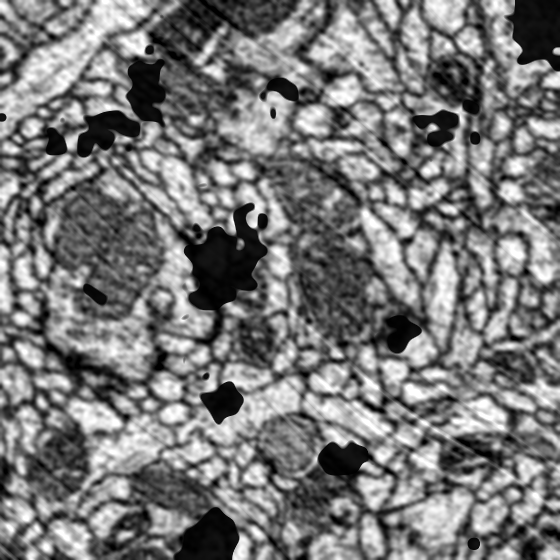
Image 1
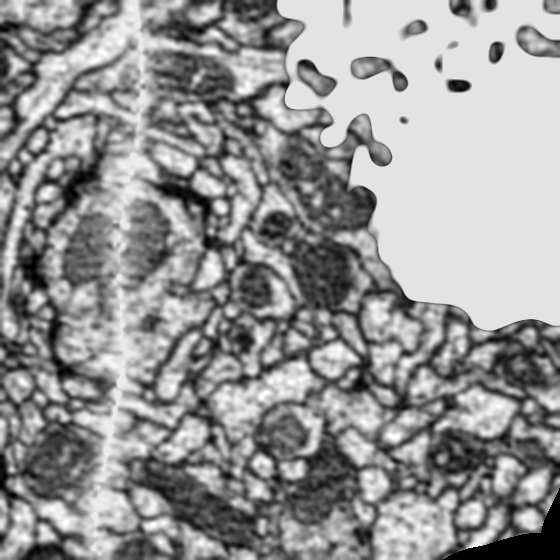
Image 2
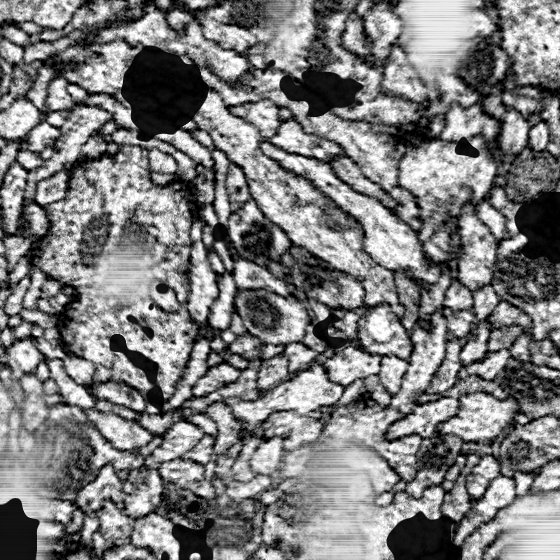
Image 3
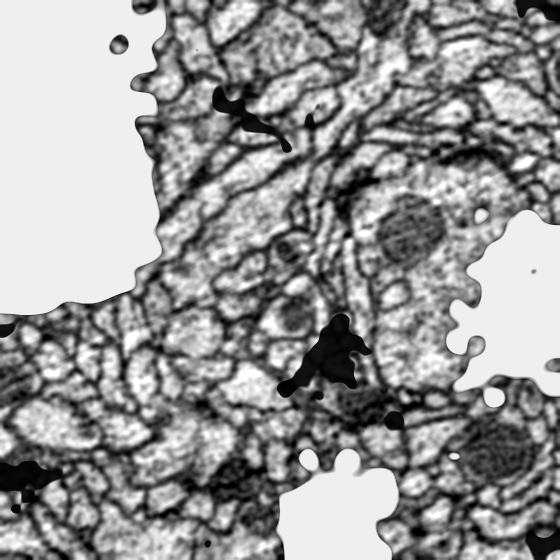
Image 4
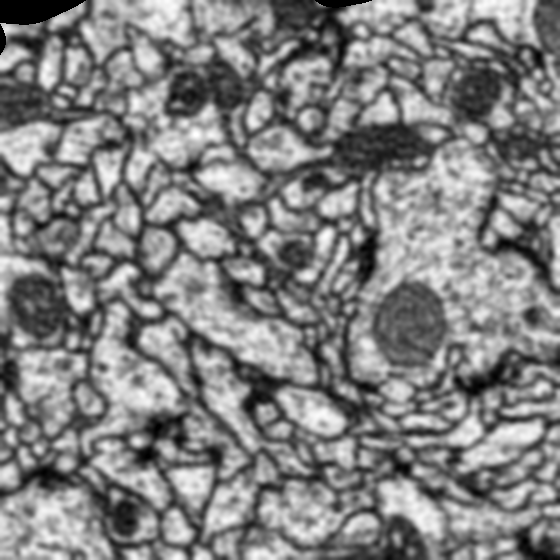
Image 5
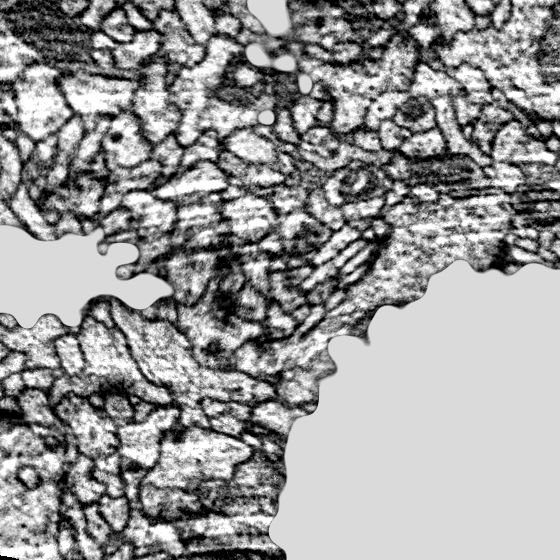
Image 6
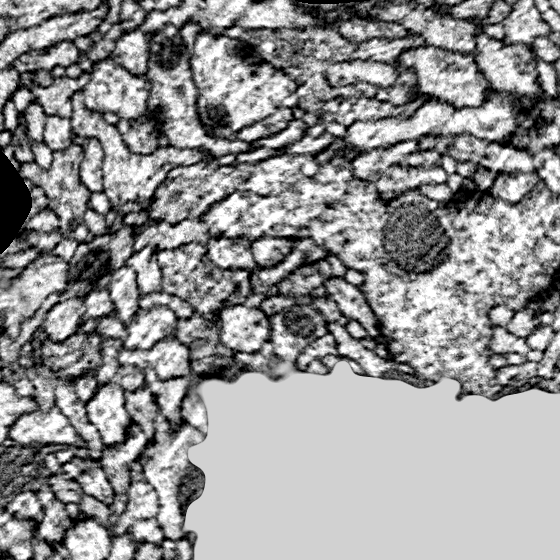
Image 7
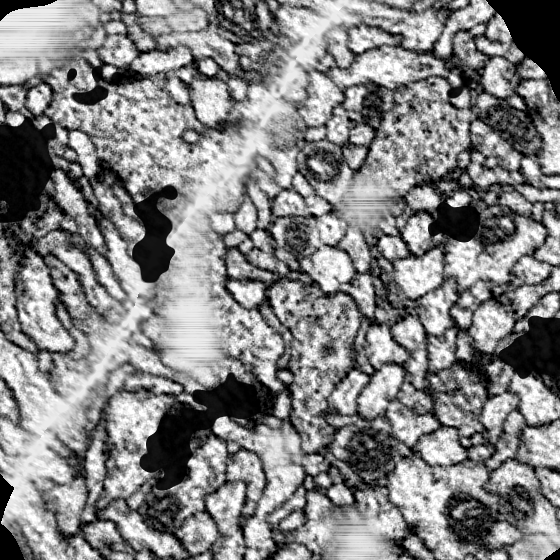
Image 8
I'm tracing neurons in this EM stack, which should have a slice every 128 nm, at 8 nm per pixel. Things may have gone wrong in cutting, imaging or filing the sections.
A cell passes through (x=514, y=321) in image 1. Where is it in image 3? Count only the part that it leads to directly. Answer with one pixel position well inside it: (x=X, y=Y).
(x=502, y=339)

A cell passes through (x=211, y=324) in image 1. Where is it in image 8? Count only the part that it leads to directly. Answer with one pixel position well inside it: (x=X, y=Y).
(x=135, y=125)

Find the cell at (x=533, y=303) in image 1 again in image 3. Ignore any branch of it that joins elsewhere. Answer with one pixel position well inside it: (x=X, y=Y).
(x=506, y=315)

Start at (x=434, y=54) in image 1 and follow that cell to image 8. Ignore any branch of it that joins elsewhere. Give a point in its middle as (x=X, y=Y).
(x=105, y=537)

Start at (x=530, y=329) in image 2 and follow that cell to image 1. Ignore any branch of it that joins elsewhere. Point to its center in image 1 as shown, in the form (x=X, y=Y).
(x=555, y=369)

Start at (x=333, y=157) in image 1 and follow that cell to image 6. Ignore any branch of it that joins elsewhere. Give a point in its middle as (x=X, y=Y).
(x=228, y=424)

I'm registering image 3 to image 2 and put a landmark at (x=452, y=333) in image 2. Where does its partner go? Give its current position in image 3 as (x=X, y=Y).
(x=451, y=345)

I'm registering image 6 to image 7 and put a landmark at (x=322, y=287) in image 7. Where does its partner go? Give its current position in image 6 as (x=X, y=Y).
(x=316, y=279)

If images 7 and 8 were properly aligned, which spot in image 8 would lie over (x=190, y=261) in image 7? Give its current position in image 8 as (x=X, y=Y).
(x=310, y=358)

